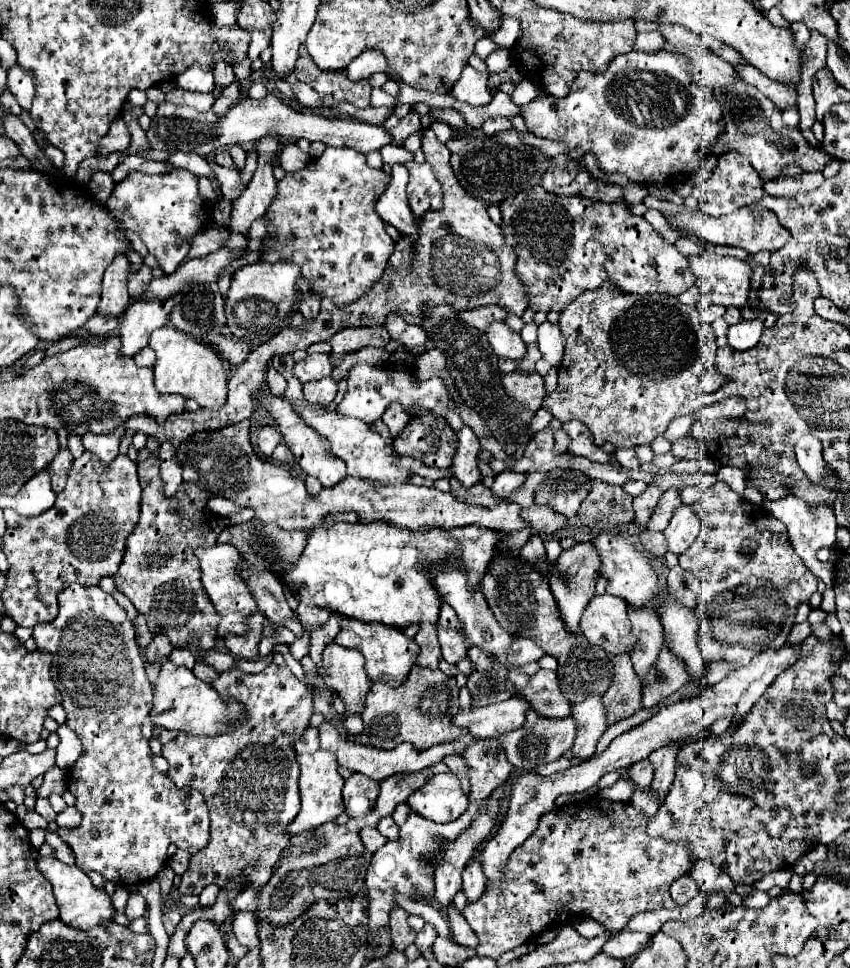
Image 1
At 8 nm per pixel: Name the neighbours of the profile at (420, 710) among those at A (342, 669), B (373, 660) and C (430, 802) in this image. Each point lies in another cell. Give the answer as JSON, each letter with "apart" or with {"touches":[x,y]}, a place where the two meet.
{"A":{"touches":[365,697]},"B":{"touches":[393,685]},"C":"apart"}

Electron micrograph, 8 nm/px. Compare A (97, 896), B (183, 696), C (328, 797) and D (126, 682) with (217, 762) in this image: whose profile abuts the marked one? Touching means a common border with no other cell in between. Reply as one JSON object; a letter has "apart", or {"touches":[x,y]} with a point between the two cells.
{"A":"apart","B":{"touches":[225,702]},"C":{"touches":[299,794]},"D":{"touches":[204,803]}}

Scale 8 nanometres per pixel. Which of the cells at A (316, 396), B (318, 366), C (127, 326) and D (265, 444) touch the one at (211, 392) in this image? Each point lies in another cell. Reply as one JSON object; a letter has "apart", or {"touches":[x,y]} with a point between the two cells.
{"A":"apart","B":"apart","C":{"touches":[154,330]},"D":"apart"}

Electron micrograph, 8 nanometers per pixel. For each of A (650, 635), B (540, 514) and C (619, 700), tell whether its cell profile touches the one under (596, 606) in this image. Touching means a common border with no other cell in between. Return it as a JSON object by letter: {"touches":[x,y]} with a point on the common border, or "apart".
{"A":{"touches":[631,629]},"B":"apart","C":{"touches":[619,653]}}

